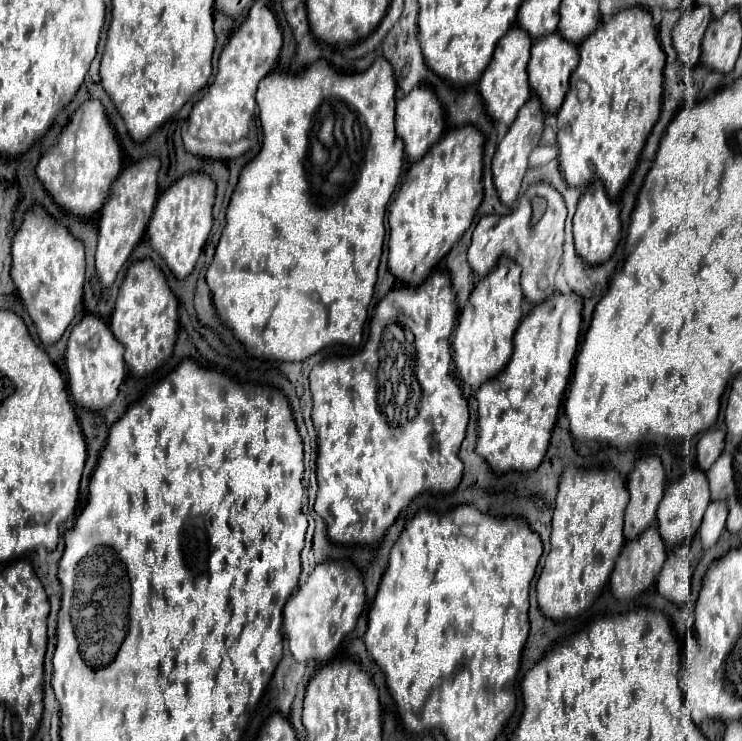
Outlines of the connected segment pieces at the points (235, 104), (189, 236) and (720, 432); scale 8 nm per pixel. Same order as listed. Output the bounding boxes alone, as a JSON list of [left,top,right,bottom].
[[183,2,283,160],[147,172,217,280],[697,428,725,470]]

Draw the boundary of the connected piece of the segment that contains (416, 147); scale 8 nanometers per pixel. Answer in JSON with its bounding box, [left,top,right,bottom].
[395,86,445,158]

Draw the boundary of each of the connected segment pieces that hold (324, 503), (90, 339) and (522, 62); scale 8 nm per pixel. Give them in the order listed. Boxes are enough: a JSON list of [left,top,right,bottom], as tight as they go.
[[309,270,469,546],[65,314,125,410],[479,26,533,126]]

